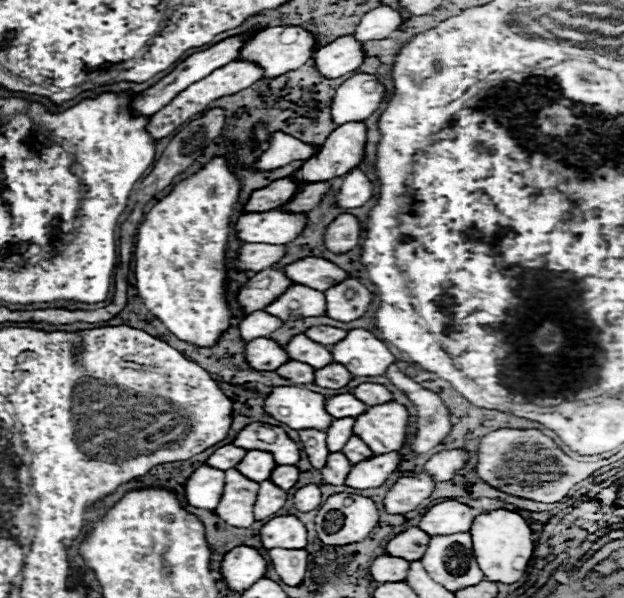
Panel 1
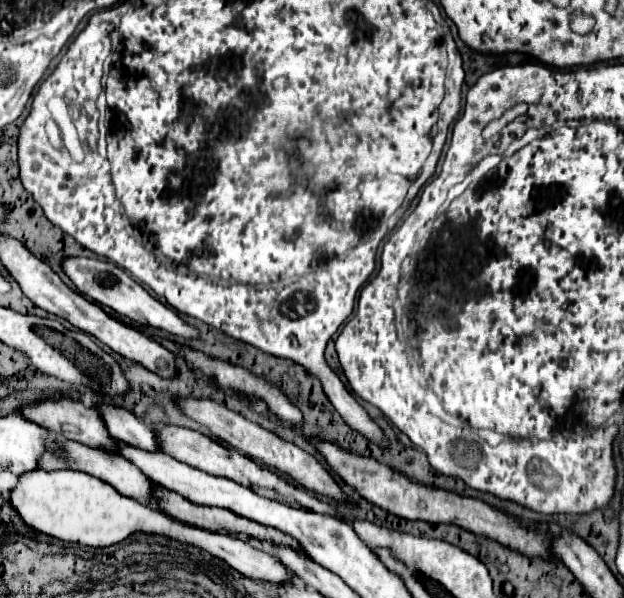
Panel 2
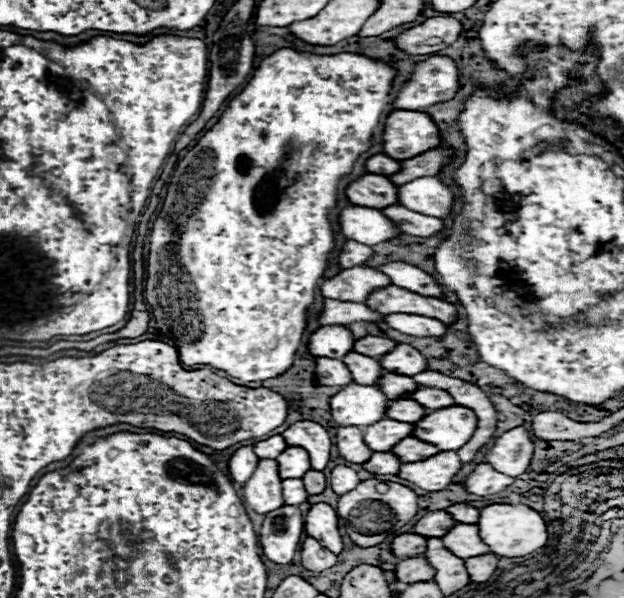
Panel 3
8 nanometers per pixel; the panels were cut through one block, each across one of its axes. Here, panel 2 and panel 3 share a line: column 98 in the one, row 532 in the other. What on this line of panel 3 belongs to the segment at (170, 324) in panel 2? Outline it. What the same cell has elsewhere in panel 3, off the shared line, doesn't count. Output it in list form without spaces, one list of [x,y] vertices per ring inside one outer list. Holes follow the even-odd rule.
[[[280,506],[266,514],[260,528],[260,546],[264,554],[276,564],[294,560],[298,544],[304,534],[304,516],[298,506]]]

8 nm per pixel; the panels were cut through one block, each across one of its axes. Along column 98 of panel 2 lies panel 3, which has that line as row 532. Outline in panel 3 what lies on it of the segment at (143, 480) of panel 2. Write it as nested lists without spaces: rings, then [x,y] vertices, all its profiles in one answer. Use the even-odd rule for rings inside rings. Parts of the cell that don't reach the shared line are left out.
[[[458,524],[454,526],[454,530],[450,530],[450,534],[442,536],[442,542],[452,554],[458,554],[458,558],[464,558],[464,560],[478,554],[488,554],[490,548],[482,542],[478,532],[480,532],[478,526]]]

